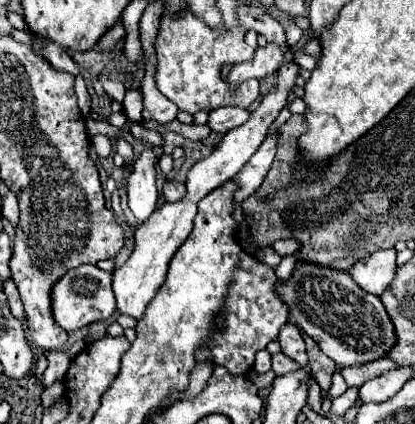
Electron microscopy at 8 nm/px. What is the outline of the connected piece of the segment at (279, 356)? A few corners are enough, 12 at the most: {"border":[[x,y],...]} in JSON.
{"border":[[283,353],[273,355],[275,375],[293,373],[297,367]]}

